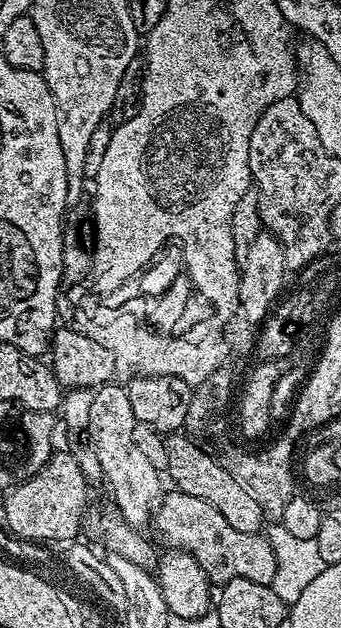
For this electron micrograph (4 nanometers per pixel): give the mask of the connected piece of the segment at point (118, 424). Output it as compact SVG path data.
M118 382L106 383L91 396L94 397L90 400L90 411L86 418L90 427L90 442L96 450L96 458L100 458L102 480L110 487L122 519L129 524L142 526L145 520L147 523L152 510L150 492L158 488L159 469L153 468L140 455L140 450L136 450L136 442L132 442L132 430L136 421L123 385Z

